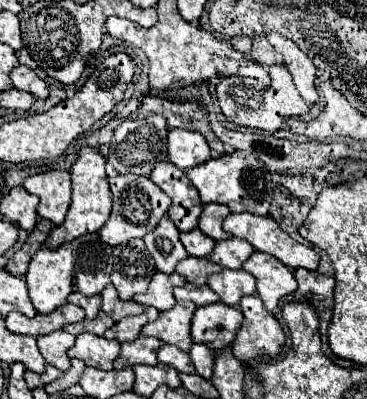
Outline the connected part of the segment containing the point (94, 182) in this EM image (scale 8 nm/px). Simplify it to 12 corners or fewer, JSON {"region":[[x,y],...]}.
{"region":[[83,146],[65,222],[45,242],[51,250],[101,230],[111,214],[105,158]]}

